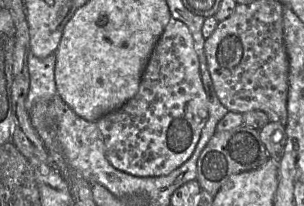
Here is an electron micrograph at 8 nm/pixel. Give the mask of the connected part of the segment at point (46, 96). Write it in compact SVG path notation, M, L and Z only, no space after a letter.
M31 52L27 56L30 77L25 108L29 112L39 100L52 100L58 94L55 82L56 55L38 58Z

